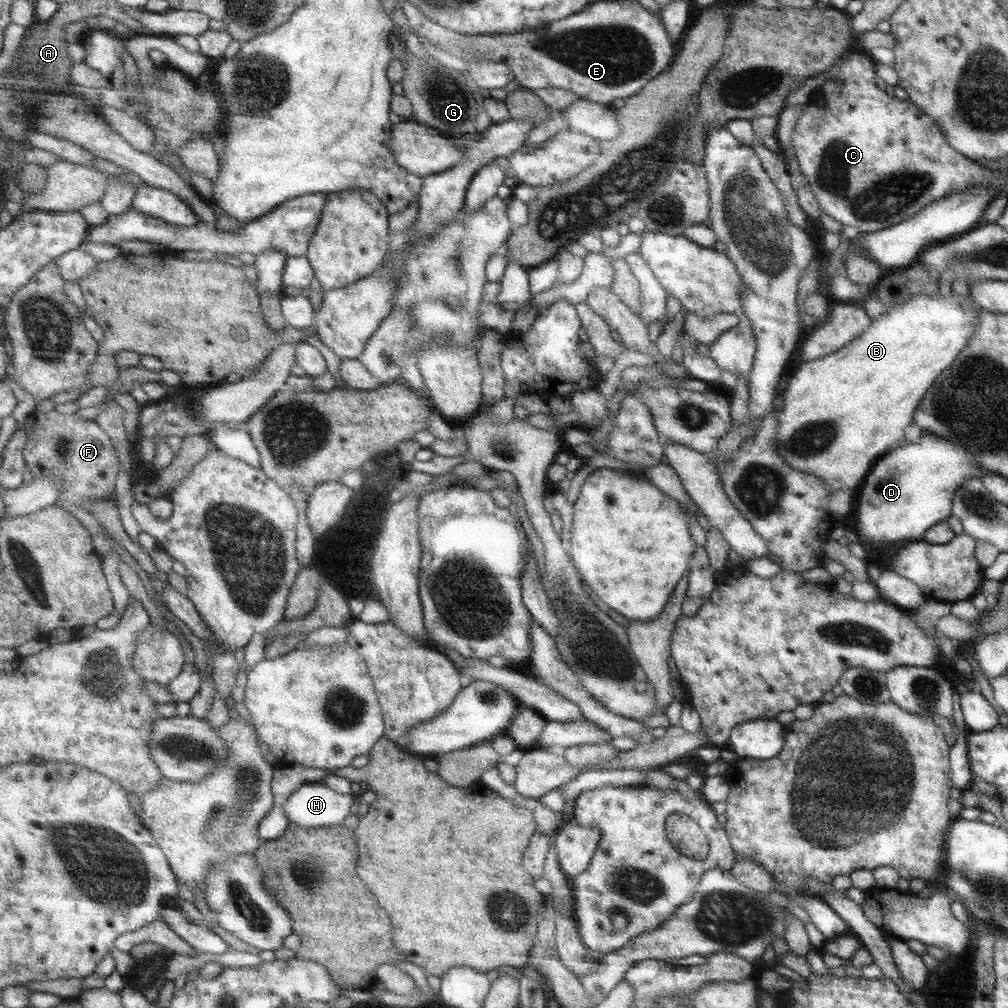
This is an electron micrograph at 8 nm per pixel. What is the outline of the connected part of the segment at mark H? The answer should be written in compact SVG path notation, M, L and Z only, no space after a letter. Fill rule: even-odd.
M315 782L301 786L283 806L292 824L327 827L342 825L353 815L352 808L358 802L358 794L341 793L325 782Z

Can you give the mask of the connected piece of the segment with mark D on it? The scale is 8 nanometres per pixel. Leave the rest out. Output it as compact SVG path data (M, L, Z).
M920 430L918 440L910 440L905 445L884 454L866 475L861 485L866 486L866 490L862 492L858 502L860 532L876 544L922 540L929 528L948 519L952 512L955 494L967 480L975 478L980 470L986 468L964 445L946 440L933 432Z

